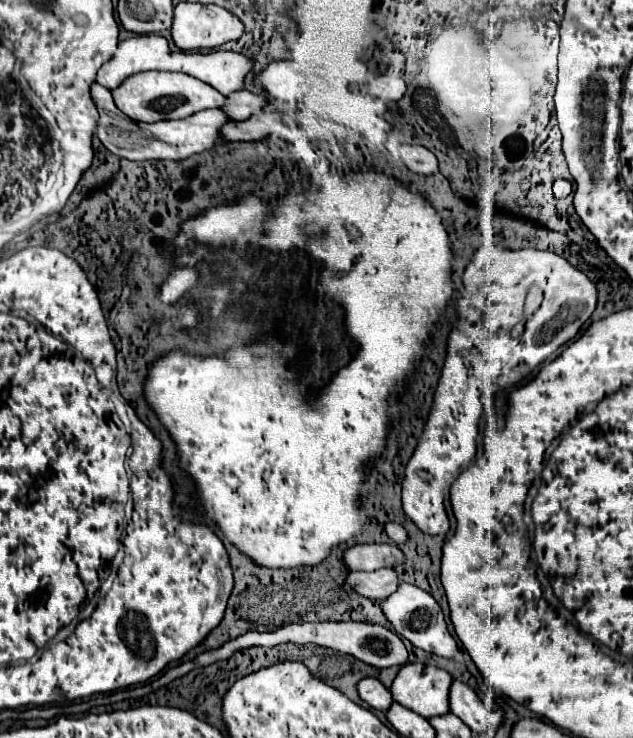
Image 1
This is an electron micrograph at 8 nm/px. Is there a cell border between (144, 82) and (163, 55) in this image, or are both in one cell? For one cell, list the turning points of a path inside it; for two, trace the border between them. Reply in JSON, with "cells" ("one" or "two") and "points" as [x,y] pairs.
{"cells":"two","points":[[112,91],[118,88],[120,84],[123,84],[124,80],[127,80],[130,76],[147,71],[183,72],[209,85]]}

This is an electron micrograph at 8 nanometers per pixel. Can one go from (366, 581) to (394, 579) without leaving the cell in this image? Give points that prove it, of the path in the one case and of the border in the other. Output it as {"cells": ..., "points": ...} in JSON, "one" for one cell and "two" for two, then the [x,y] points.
{"cells":"one","points":[[383,581]]}

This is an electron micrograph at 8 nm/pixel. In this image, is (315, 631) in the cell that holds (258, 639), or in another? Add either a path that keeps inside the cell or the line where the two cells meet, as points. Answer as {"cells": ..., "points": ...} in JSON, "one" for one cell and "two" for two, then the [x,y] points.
{"cells":"one","points":[[286,633]]}

